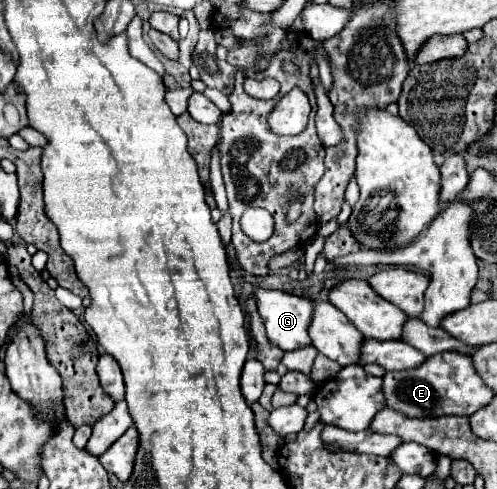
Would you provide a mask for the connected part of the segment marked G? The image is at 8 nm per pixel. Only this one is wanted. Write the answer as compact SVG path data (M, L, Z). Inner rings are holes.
M256 288L254 298L258 304L258 314L262 316L262 322L266 326L266 336L274 346L282 348L284 352L290 352L310 344L308 324L312 318L312 304L308 298L300 298L282 290L264 290L264 288Z

